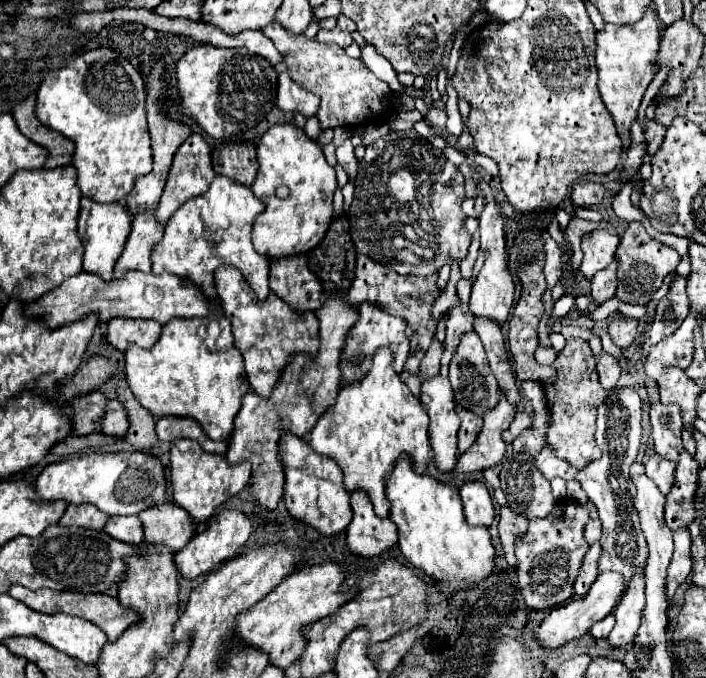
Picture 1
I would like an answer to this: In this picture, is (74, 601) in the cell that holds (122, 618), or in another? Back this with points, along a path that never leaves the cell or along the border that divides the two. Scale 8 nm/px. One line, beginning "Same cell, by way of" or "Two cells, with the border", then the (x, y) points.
Same cell, by way of (114, 624)

